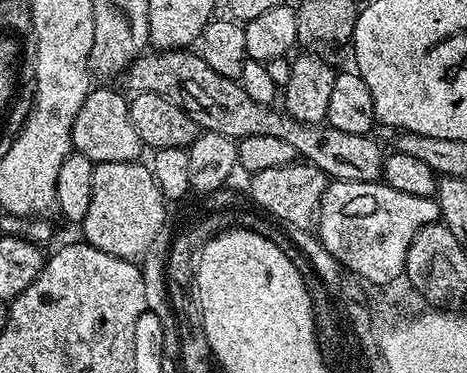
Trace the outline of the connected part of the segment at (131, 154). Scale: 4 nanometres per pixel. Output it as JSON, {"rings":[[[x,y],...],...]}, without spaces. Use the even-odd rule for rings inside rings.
{"rings":[[[95,87],[84,98],[84,106],[76,114],[70,139],[73,151],[83,152],[95,164],[104,162],[132,162],[141,157],[144,145],[136,126],[132,126],[127,97],[110,88]]]}

